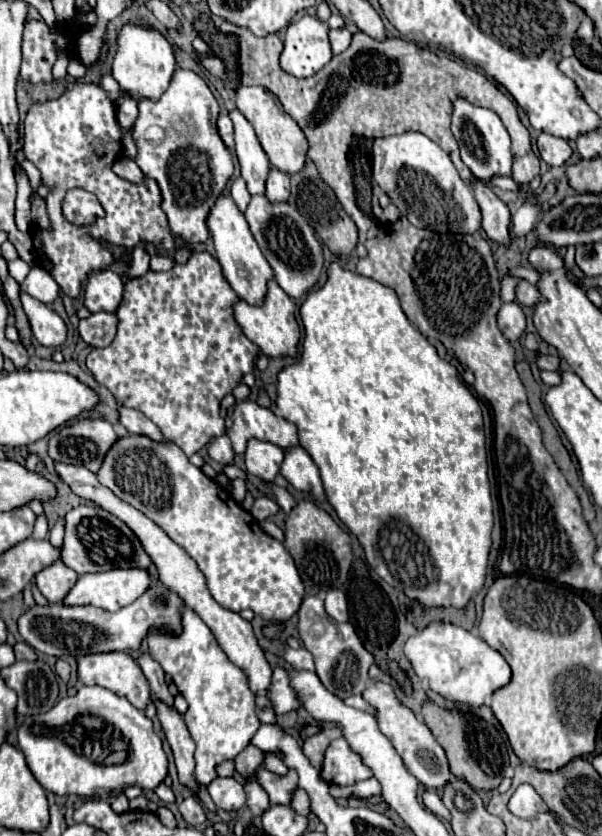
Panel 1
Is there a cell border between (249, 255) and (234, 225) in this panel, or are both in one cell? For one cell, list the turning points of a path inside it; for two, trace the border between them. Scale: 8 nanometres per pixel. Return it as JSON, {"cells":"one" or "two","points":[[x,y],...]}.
{"cells":"one","points":[[238,240]]}

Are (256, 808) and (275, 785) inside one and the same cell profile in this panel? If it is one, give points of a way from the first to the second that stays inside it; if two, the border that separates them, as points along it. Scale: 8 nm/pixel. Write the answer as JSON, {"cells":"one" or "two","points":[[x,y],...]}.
{"cells":"two","points":[[248,779],[250,781],[255,781],[257,782],[257,784],[261,785],[261,788],[265,790],[267,796],[269,797],[270,805]]}

